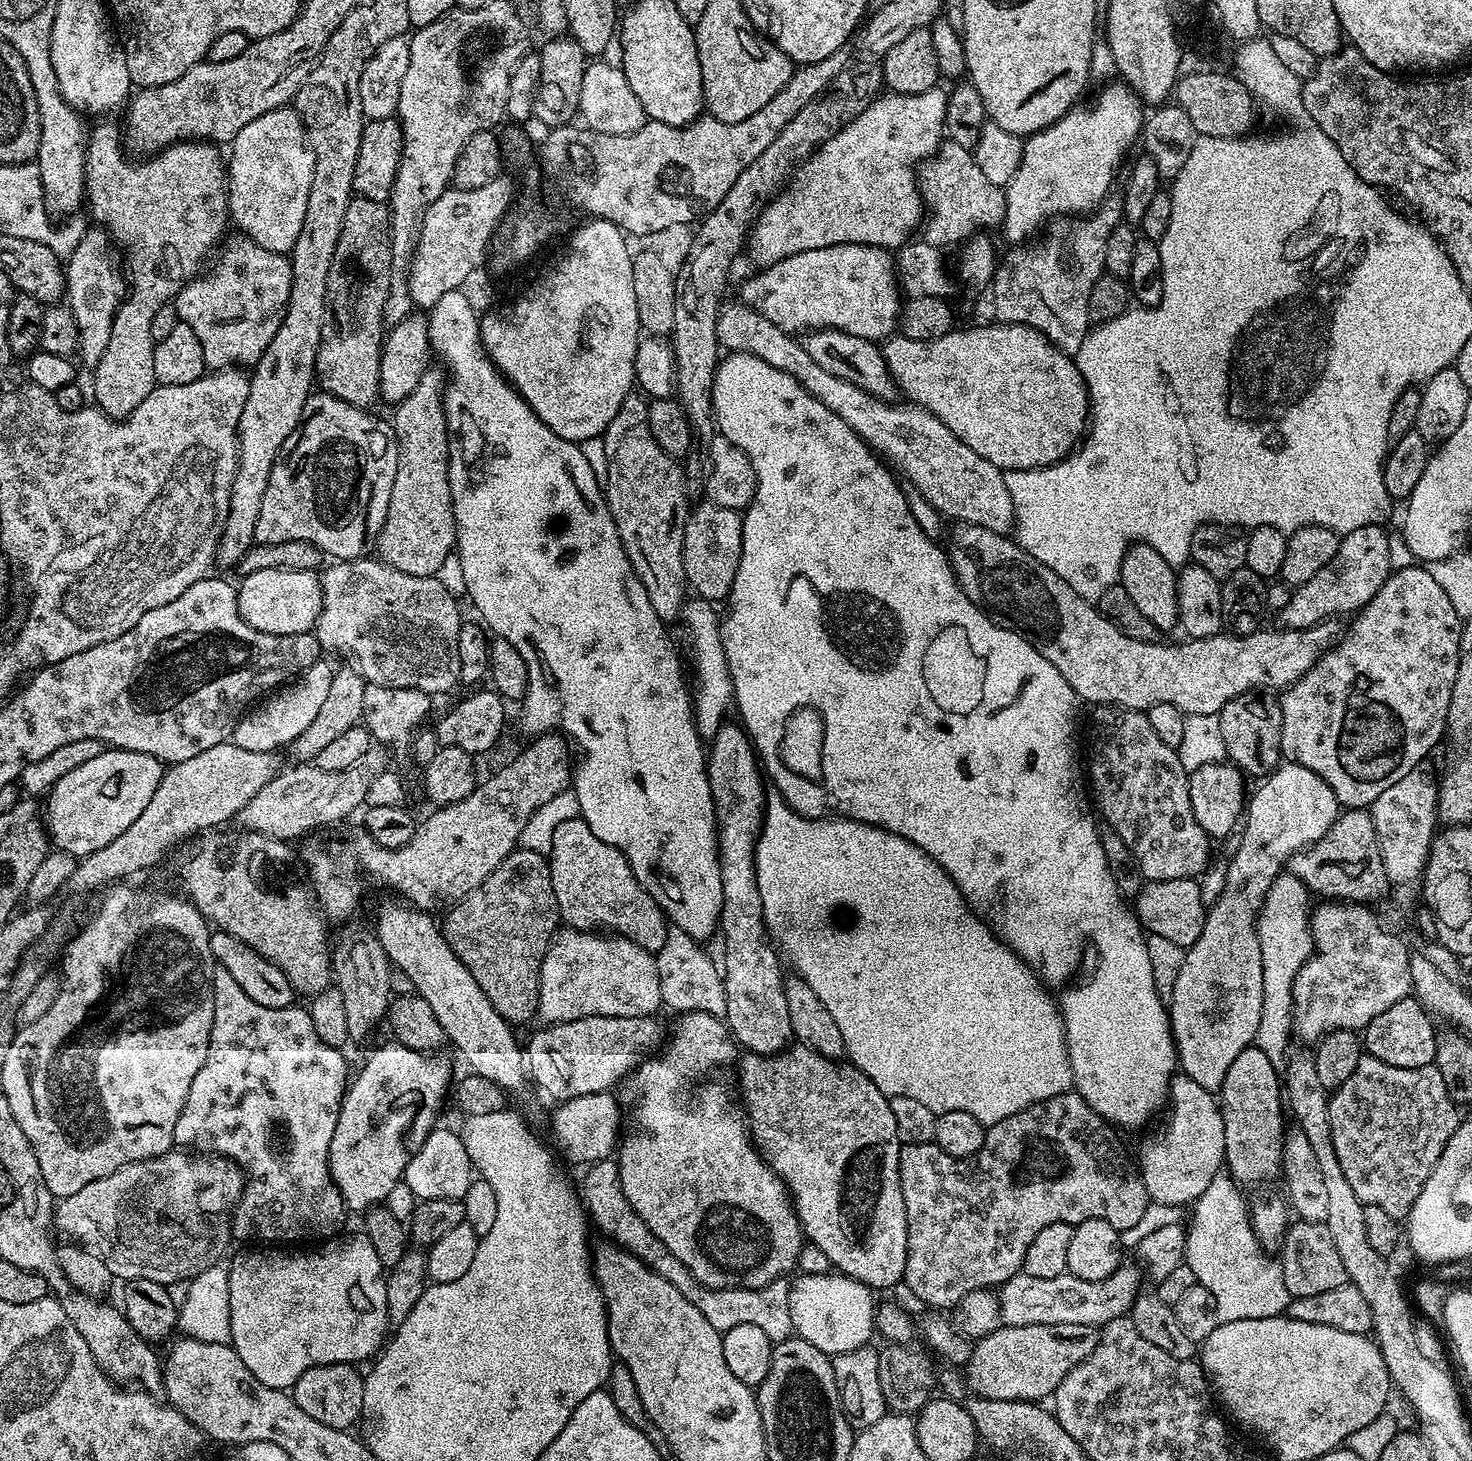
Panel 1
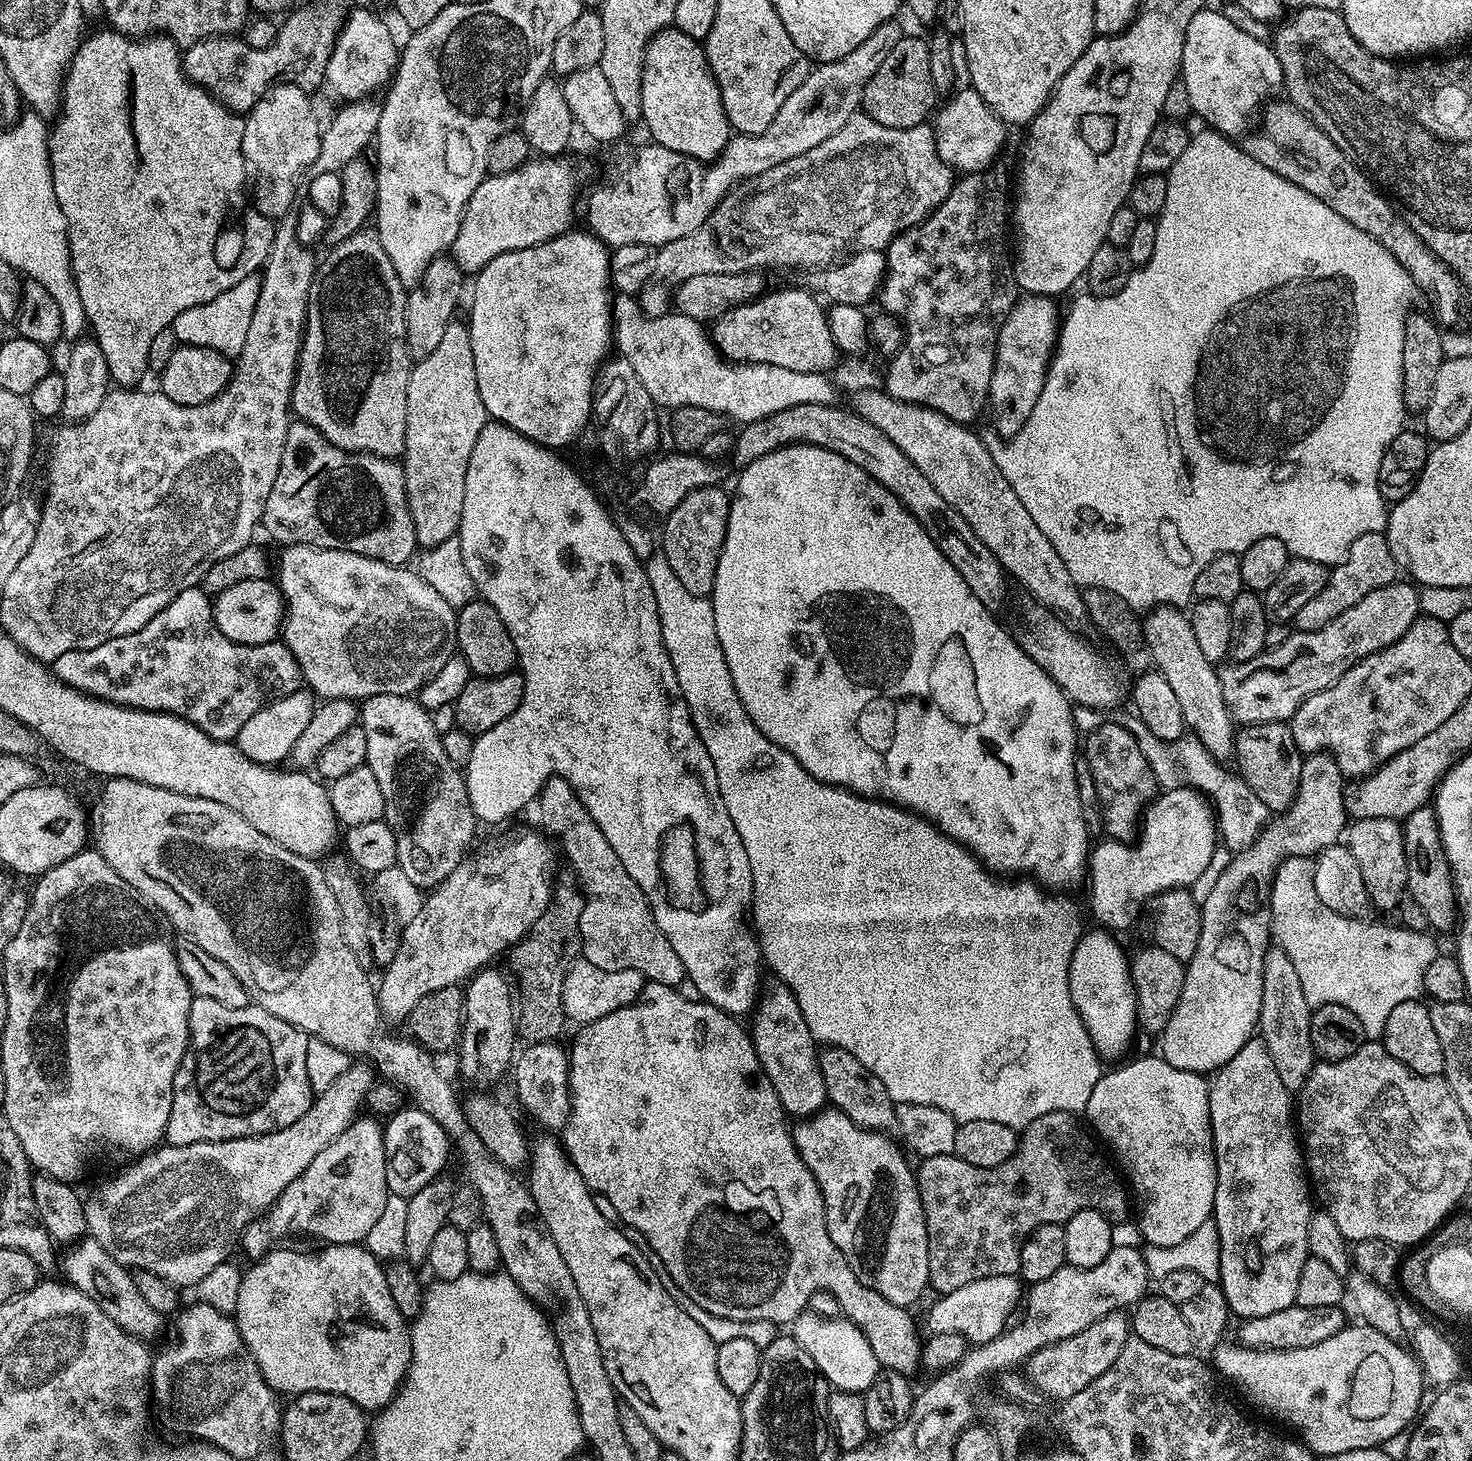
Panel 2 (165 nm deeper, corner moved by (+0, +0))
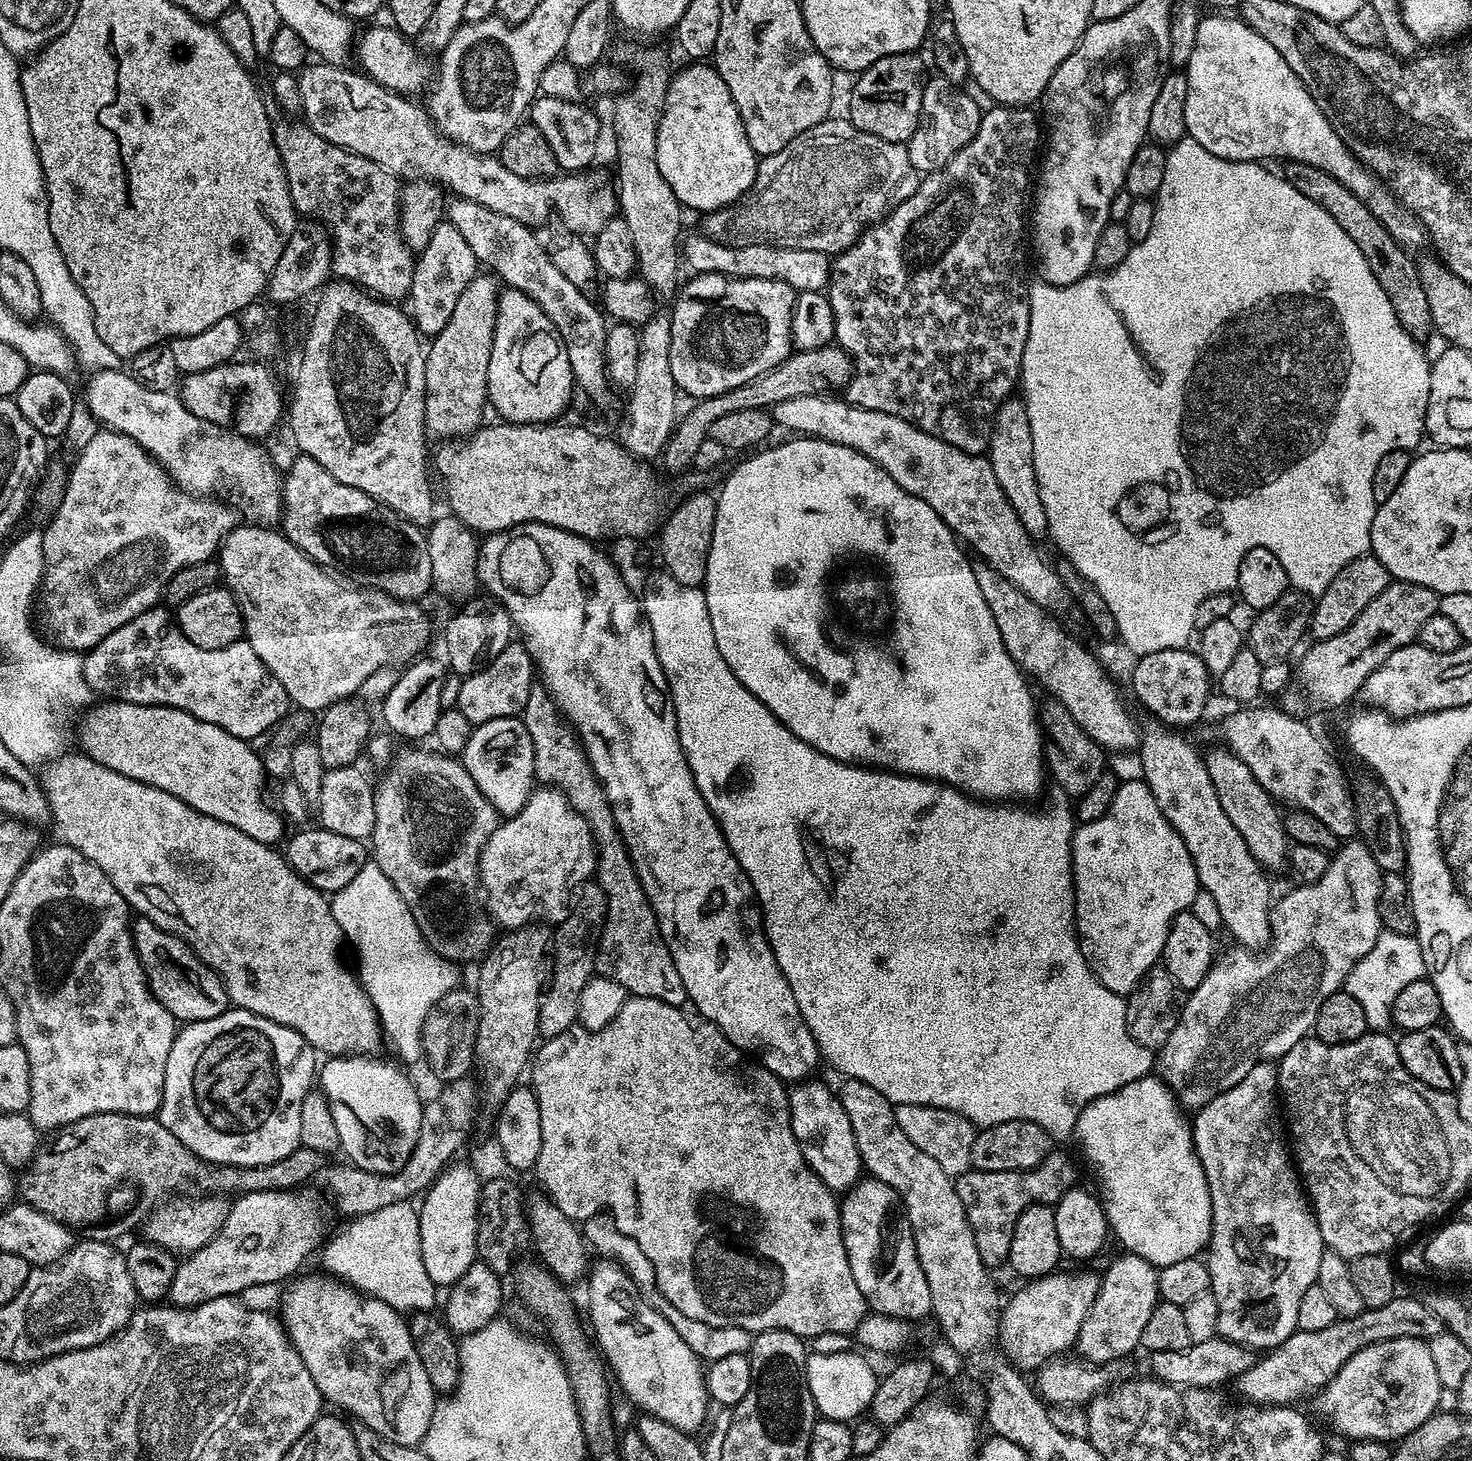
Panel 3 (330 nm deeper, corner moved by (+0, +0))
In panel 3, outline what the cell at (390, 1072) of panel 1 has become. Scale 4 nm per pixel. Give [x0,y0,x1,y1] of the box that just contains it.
[167,1190,326,1308]

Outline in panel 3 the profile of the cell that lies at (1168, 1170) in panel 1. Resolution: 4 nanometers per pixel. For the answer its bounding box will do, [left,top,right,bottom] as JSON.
[1074,1074,1212,1270]

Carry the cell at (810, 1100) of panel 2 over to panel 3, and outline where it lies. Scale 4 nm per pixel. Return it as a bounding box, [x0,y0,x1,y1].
[788,1079,862,1194]

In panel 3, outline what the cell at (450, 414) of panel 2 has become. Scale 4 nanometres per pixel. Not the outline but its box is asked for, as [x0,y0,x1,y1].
[424,274,498,442]

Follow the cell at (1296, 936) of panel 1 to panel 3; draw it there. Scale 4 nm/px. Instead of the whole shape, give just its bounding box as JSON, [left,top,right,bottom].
[1346,931,1425,1030]

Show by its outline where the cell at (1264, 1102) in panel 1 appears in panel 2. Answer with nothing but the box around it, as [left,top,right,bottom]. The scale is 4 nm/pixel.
[1208,1035,1314,1321]

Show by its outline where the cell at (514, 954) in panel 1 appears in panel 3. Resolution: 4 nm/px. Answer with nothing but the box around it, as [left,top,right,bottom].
[538,882,607,1037]

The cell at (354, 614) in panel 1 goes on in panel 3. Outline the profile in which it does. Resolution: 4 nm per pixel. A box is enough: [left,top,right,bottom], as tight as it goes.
[218,522,432,714]

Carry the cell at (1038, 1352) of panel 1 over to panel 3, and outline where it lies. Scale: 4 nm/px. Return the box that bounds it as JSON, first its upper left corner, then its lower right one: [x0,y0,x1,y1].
[1074,1254,1160,1366]

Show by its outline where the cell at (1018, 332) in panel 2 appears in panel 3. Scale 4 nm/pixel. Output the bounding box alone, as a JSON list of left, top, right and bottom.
[986,398,1047,538]

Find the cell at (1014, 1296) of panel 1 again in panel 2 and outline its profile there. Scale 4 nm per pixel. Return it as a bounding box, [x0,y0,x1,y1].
[927,1276,1022,1345]

